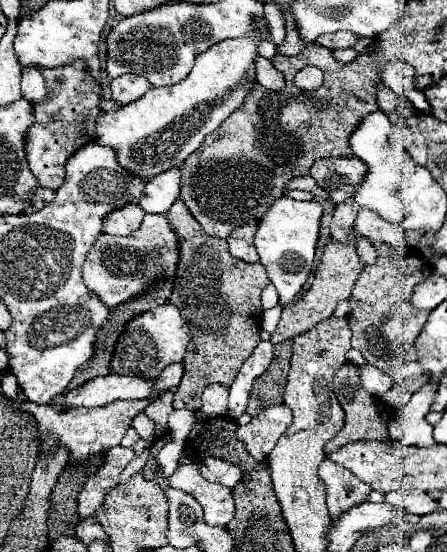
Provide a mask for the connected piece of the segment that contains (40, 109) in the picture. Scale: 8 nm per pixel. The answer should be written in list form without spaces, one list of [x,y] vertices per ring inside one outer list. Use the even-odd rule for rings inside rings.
[[[73,63],[59,69],[43,69],[41,71],[47,81],[47,97],[41,103],[35,103],[35,125],[27,133],[27,161],[33,175],[39,179],[41,187],[59,189],[65,183],[65,163],[69,157],[87,143],[97,139],[95,123],[103,109],[99,103],[103,101],[101,87],[93,83],[85,63]]]

